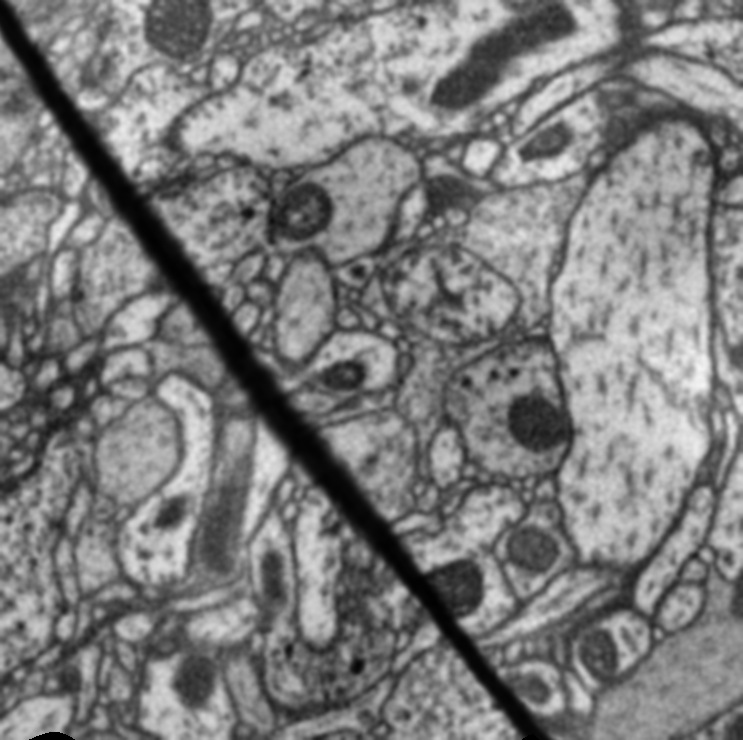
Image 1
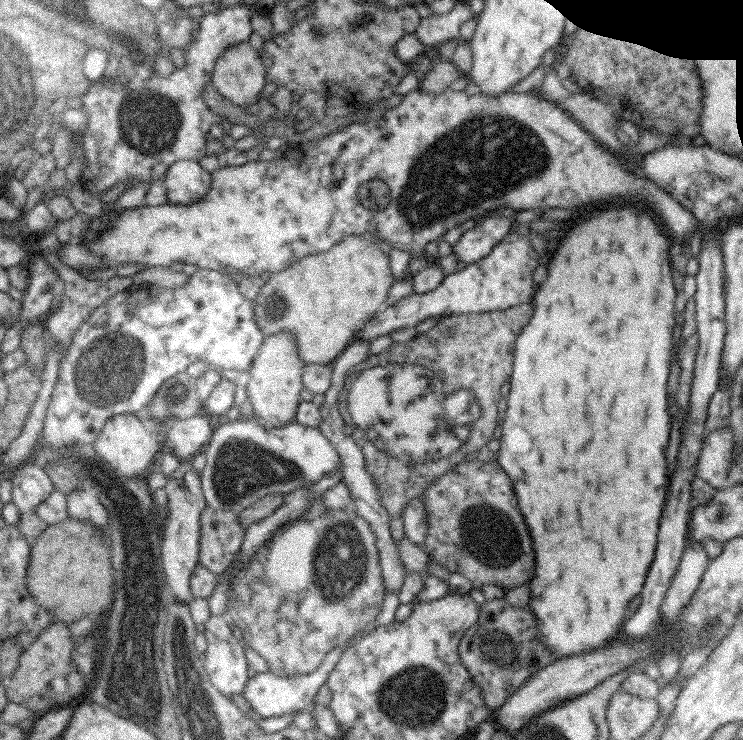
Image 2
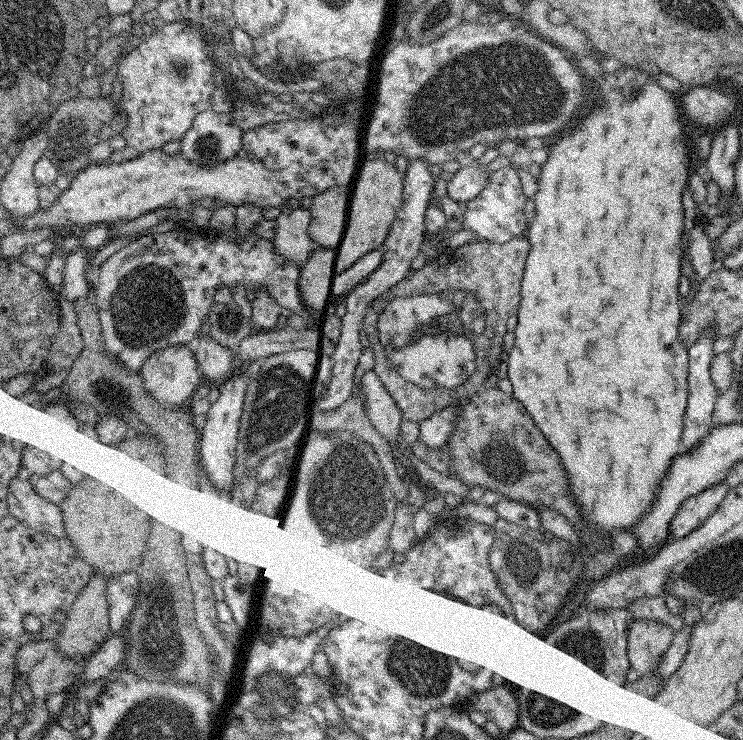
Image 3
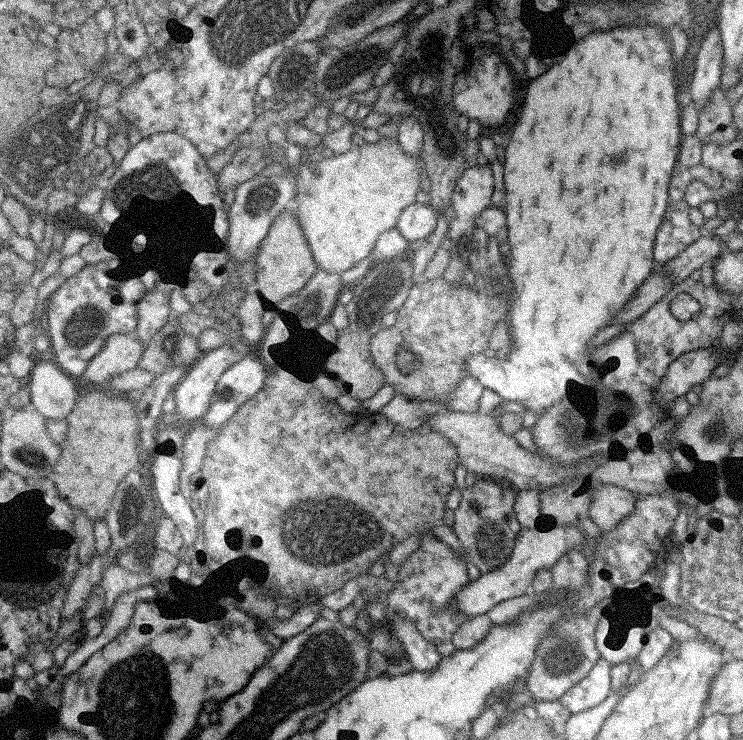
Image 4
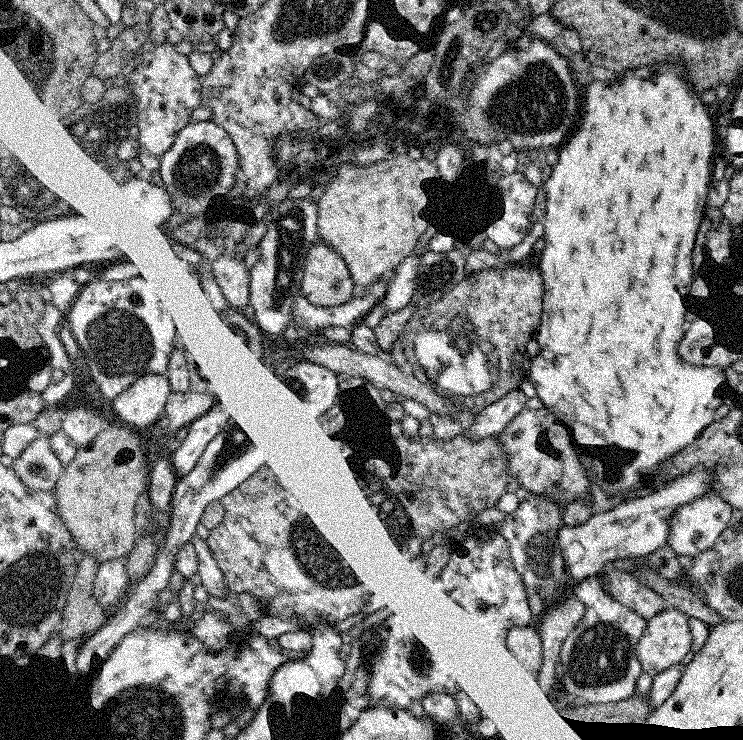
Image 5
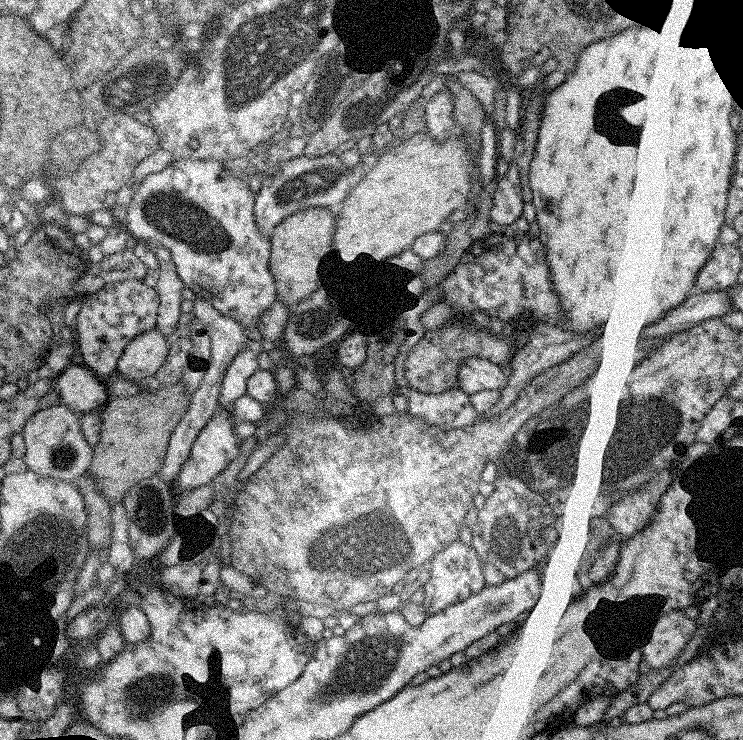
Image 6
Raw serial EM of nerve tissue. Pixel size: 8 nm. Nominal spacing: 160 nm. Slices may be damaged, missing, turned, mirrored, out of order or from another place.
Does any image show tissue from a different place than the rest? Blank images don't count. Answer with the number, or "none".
none

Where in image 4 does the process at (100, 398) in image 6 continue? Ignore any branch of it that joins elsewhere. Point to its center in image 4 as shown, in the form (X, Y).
(53, 390)

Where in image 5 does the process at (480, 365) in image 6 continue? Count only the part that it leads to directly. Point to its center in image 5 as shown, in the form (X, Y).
(623, 206)

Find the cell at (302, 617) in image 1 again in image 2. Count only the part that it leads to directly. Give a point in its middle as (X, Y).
(226, 664)

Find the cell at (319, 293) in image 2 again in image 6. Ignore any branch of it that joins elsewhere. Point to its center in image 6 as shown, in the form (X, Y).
(416, 185)

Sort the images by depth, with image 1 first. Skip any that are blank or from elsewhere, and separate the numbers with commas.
1, 2, 3, 5, 4, 6

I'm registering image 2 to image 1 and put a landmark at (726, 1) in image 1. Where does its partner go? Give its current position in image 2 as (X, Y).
(679, 126)

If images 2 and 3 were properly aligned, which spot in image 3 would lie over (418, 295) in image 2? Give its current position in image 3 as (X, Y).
(425, 220)

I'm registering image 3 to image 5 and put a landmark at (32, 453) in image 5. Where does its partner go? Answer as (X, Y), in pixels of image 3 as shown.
(41, 464)

